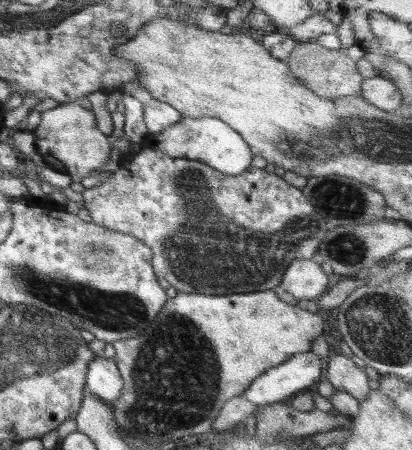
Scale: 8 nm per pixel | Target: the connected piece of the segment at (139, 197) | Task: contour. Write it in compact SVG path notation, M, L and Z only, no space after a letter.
M154 148L141 149L137 154L125 156L123 164L117 171L104 180L100 185L85 189L82 192L84 207L89 211L89 216L93 223L108 228L109 230L125 233L143 241L152 252L152 267L157 278L167 280L170 286L175 288L177 293L189 292L199 293L200 295L223 296L247 292L259 292L274 290L280 283L285 269L295 259L311 259L318 251L320 242L329 231L325 220L315 212L315 208L307 202L301 189L287 184L281 177L281 172L269 173L264 168L249 167L245 172L237 176L231 176L224 172L215 170L208 164L198 160L189 160L184 158L173 158L160 150Z

